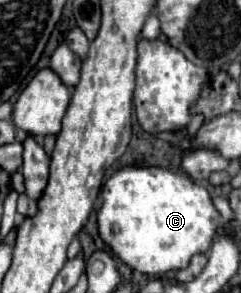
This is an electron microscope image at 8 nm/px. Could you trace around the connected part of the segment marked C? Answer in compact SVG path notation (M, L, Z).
M121 168L103 186L103 206L97 212L99 236L113 252L133 270L143 274L165 274L189 266L195 254L205 254L221 228L221 214L217 212L207 188L195 184L183 172L171 172L165 168Z

